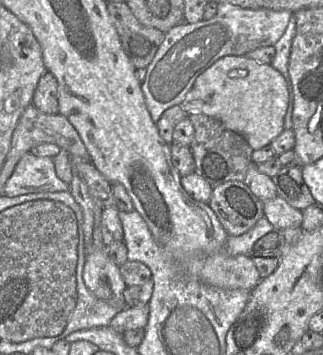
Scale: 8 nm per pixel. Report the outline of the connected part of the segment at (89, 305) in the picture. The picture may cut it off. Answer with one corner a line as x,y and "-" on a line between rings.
81,236
80,258
77,258
76,267
77,305
63,332
56,336
61,339
65,339
70,333
78,330
109,327
112,318
127,307
125,302
107,302
98,299
87,288
83,278
85,261
84,236

